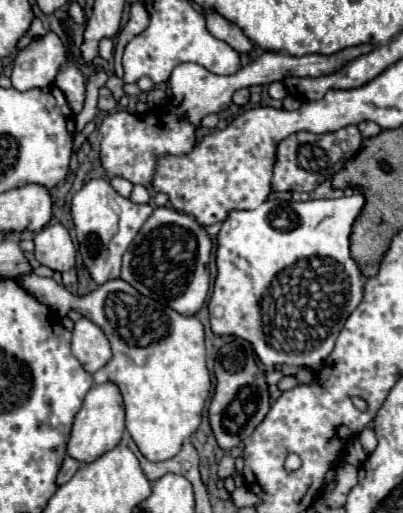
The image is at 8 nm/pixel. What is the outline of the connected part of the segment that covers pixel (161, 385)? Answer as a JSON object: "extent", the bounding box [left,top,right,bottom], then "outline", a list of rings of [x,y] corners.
{"extent":[17,272,211,462],"outline":[[[33,272],[17,280],[59,316],[65,316],[65,310],[75,310],[105,332],[113,358],[93,374],[95,384],[115,382],[121,388],[127,412],[125,426],[147,460],[163,462],[173,458],[183,442],[199,428],[211,390],[203,324],[195,316],[183,316],[139,294],[125,280],[109,280],[83,298],[69,294],[53,278],[41,278]]]}

